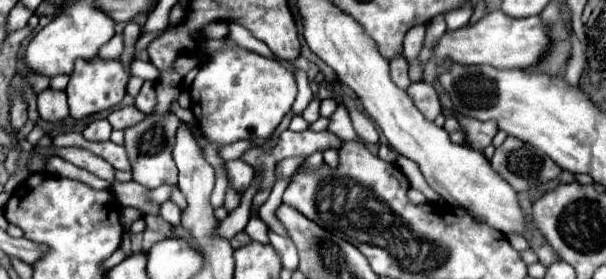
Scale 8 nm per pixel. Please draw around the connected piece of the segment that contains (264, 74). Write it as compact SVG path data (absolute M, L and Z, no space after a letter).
M225 46L223 50L215 52L209 58L209 62L199 70L199 74L195 76L195 80L189 88L189 94L191 94L191 112L197 118L201 134L209 142L209 146L205 146L205 150L203 150L203 156L215 168L215 188L211 194L211 206L219 208L219 206L223 206L223 198L225 198L225 190L227 190L225 160L219 156L219 148L233 144L237 140L253 140L253 138L267 140L273 134L273 130L281 124L285 114L291 110L291 104L297 96L297 84L295 84L293 74L279 62L263 58L263 56L247 52L247 50L241 50L241 48L235 48L235 46Z

